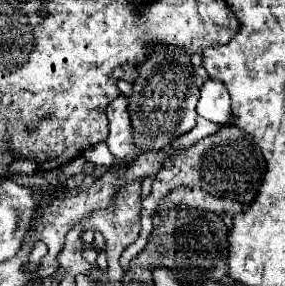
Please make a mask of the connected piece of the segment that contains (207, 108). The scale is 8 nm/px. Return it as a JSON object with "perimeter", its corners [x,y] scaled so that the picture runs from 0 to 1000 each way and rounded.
{"perimeter":[[[730,276],[709,304],[709,339],[695,353],[695,402],[765,430],[765,437],[800,437],[807,430],[807,332],[793,304],[772,283]]]}

